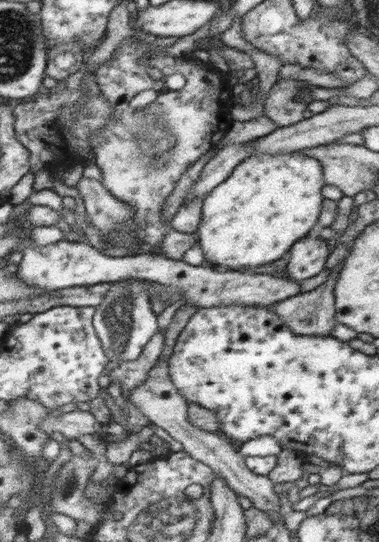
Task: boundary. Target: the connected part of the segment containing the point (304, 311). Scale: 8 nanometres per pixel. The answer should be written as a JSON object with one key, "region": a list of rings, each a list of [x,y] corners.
{"region":[[[339,265],[331,269],[327,281],[317,288],[273,303],[266,308],[267,312],[279,316],[279,320],[296,335],[329,334],[336,325],[332,289],[341,268],[342,265]]]}

